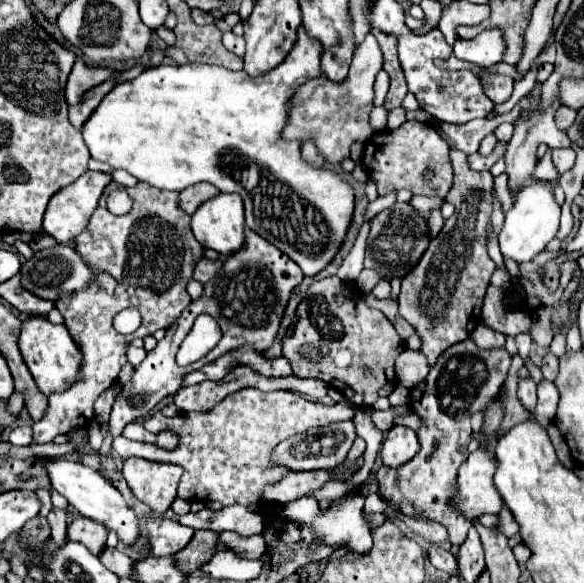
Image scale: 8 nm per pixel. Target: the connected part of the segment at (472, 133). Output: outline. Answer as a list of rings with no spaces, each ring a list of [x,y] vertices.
[[[523,97],[515,107],[507,114],[497,115],[492,119],[478,118],[475,121],[469,121],[465,125],[447,125],[447,123],[435,123],[437,133],[449,143],[449,147],[457,147],[465,151],[467,155],[477,153],[479,143],[485,135],[493,133],[495,127],[504,122],[515,123],[515,117],[521,113],[521,109],[529,109],[527,97]]]

